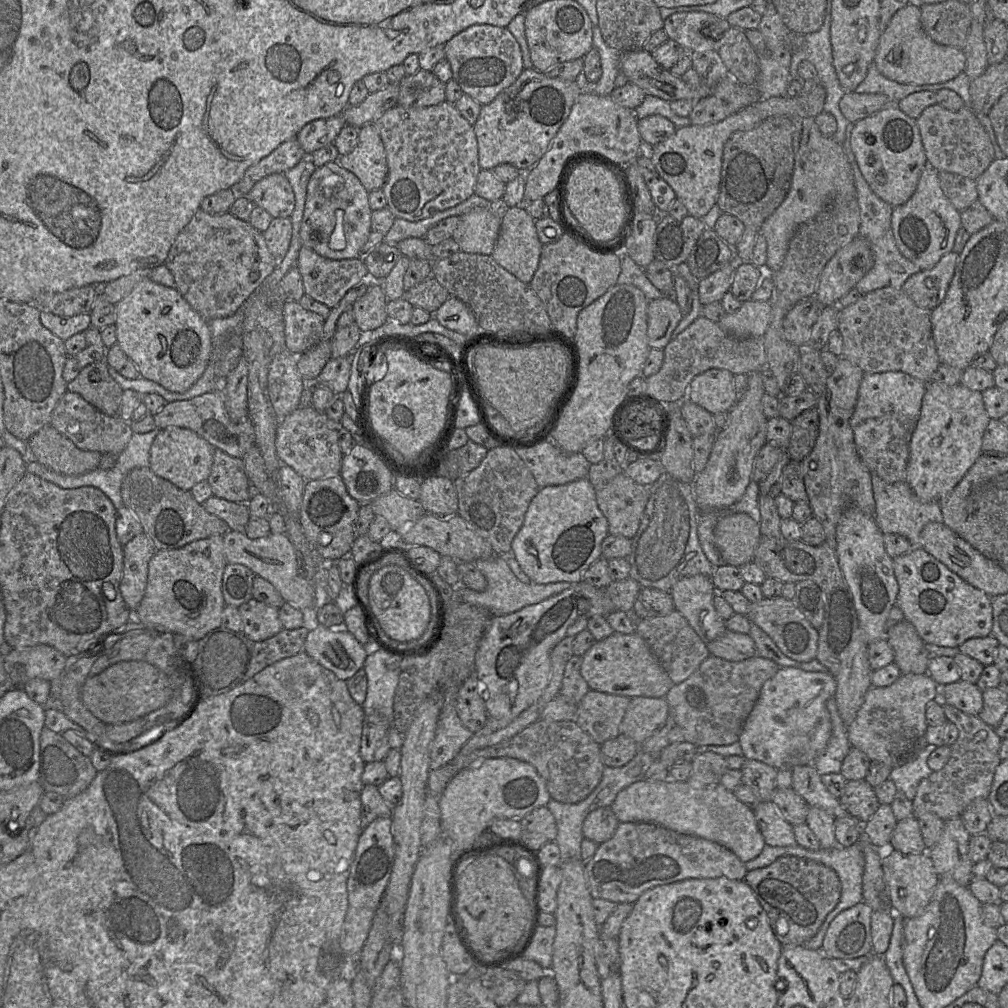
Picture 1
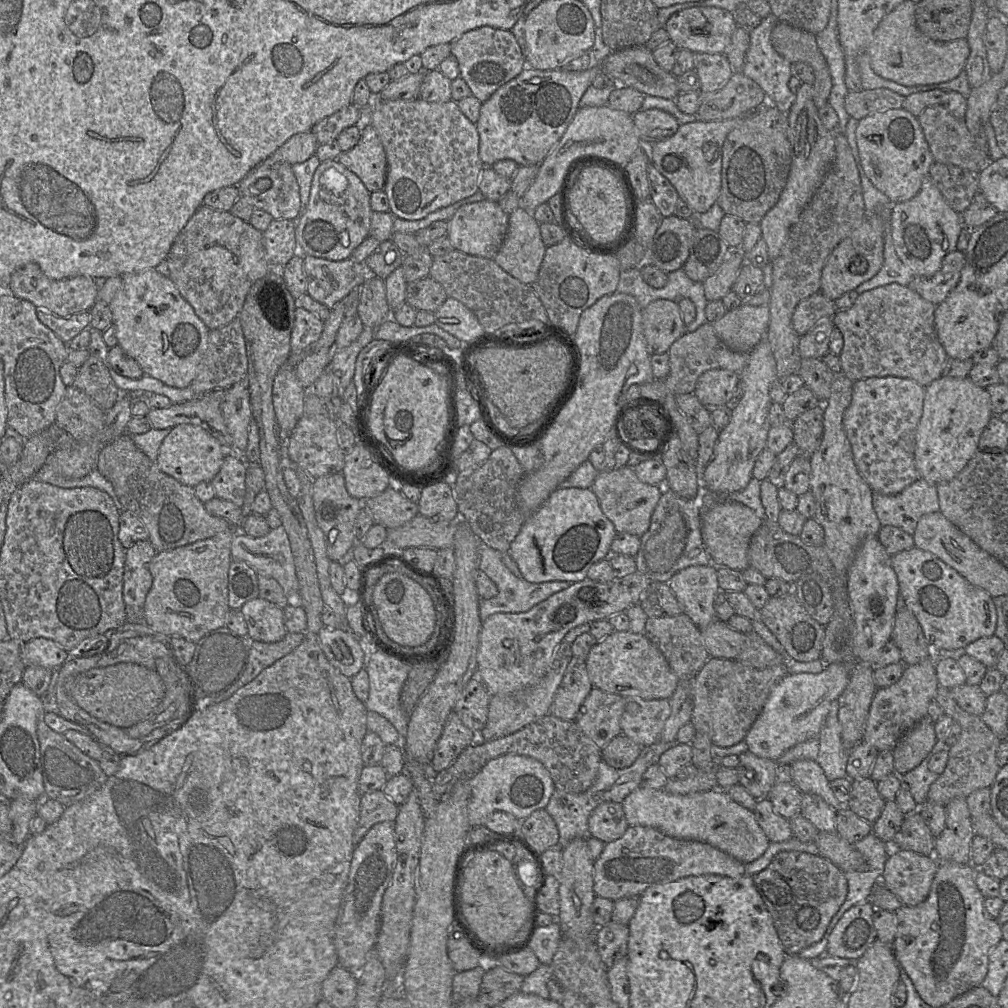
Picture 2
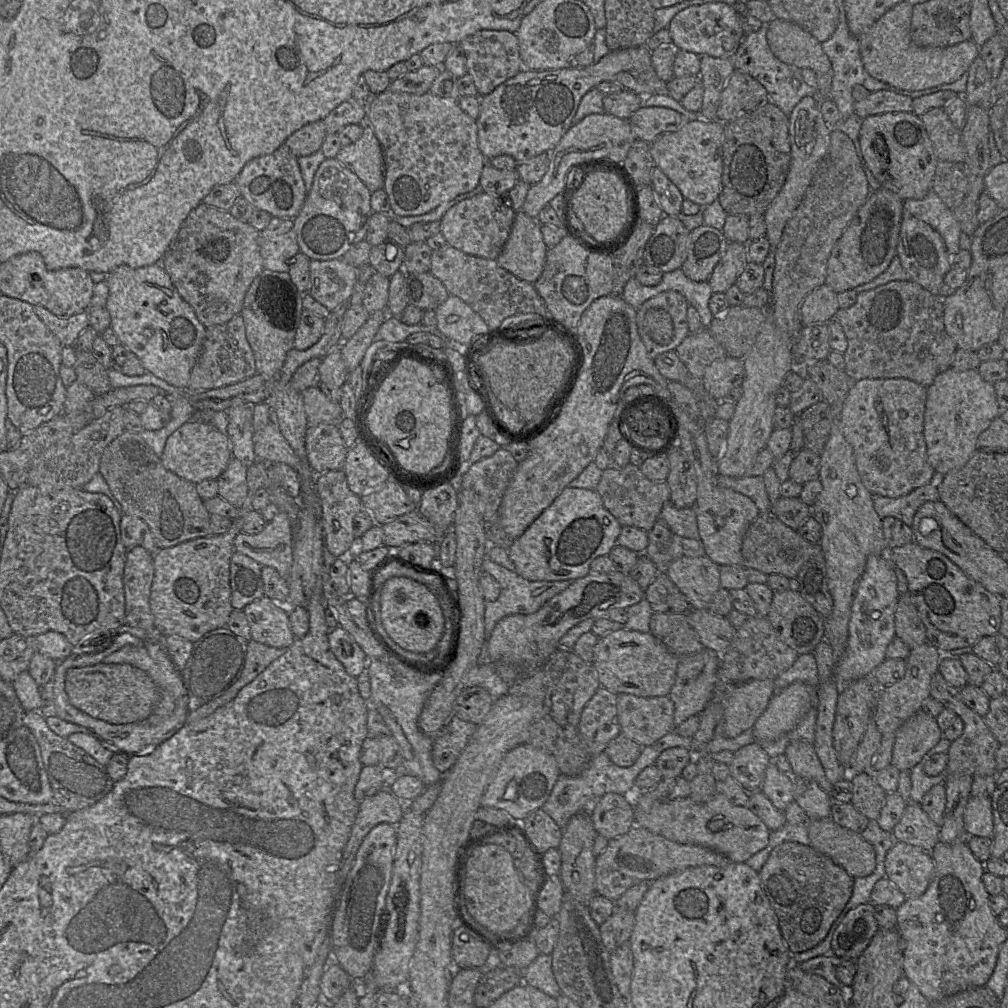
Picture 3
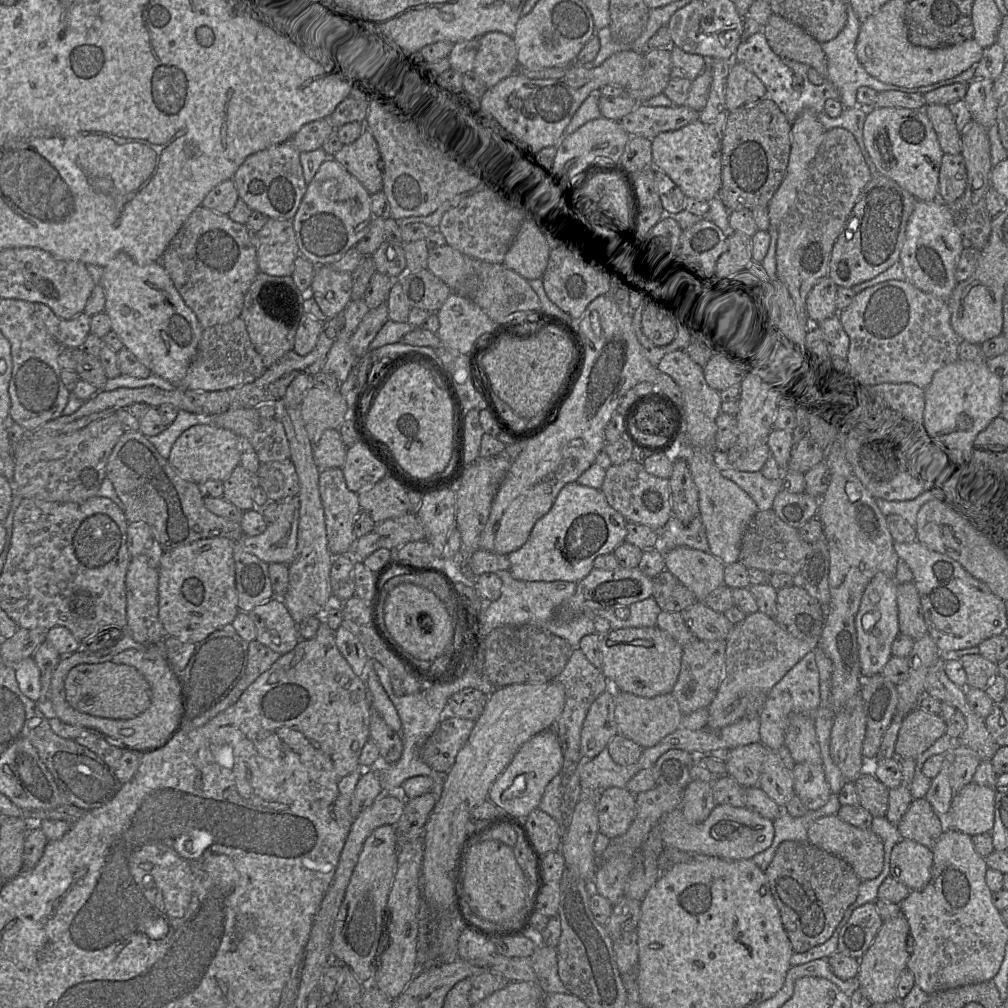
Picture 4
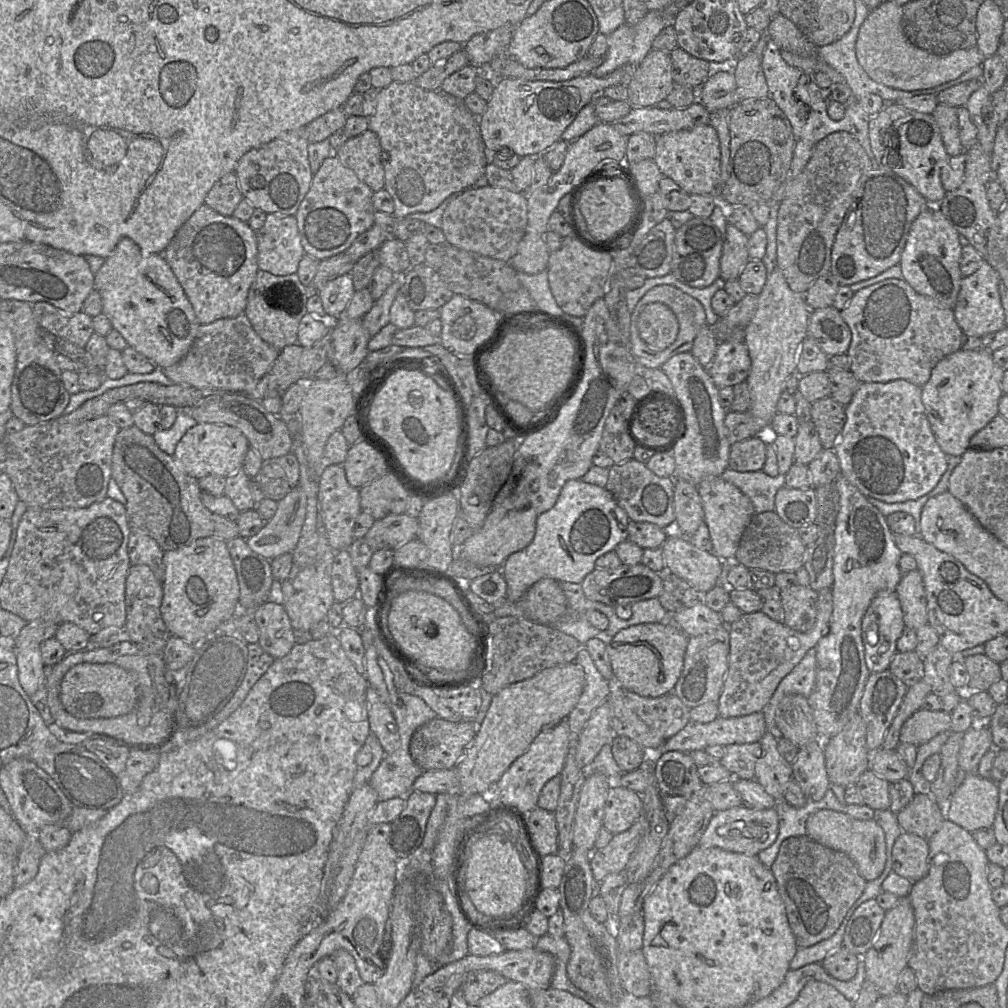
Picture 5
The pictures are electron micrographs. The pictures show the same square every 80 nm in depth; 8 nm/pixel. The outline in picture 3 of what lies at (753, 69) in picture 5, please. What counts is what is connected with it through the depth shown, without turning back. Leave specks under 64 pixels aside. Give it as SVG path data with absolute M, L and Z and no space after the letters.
M735 69L721 93L716 119L731 122L766 101L766 88L751 75Z

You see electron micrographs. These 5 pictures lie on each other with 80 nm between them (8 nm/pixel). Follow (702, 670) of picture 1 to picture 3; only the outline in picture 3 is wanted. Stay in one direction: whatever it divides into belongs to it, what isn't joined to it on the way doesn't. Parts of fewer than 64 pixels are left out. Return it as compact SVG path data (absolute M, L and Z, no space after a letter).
M716 674L713 696L723 706L723 737L734 738L745 730L752 729L773 694L774 680L719 683Z

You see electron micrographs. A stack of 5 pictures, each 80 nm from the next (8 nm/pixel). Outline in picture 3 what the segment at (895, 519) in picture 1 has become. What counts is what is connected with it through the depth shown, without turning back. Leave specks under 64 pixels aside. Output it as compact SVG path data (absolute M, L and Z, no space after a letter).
M935 472L929 483L897 498L873 495L875 511L882 520L893 517L911 527L915 514L924 503L939 501L938 486L943 478L943 474Z

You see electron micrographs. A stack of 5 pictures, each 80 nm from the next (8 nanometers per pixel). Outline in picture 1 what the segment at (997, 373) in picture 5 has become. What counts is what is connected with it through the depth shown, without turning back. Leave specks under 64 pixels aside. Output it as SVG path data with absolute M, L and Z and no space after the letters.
M927 383L910 440L905 479L920 500L940 501L958 484L982 453L982 438L989 420L981 392L961 384Z

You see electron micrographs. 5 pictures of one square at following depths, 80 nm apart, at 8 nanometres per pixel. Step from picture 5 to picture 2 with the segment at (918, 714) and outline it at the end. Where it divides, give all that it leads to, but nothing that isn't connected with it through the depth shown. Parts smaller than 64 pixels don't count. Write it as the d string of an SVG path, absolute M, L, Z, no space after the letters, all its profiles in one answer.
M928 718L921 720L901 737L893 749L894 772L902 775L917 767L936 742L934 723Z

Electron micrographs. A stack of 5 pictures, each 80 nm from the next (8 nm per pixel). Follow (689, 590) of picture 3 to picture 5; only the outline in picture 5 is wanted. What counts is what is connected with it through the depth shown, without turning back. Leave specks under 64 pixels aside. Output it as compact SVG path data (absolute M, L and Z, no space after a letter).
M675 520L663 528L666 540L662 544L665 572L686 581L702 594L719 585L723 561L712 552L691 544L675 529Z

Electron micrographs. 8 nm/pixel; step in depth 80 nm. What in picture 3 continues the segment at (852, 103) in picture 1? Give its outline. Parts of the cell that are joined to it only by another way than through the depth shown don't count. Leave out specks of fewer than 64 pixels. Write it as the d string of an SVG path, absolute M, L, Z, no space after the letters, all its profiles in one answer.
M890 90L871 92L865 99L854 103L854 113L862 119L889 112L912 112L913 99Z

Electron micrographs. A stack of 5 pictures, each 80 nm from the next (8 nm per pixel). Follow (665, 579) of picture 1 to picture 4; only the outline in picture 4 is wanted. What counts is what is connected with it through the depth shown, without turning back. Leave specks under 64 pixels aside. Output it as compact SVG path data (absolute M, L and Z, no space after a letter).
M671 515L665 525L657 532L654 548L663 554L680 546L709 553L705 528L699 516L690 523L683 524L674 515Z

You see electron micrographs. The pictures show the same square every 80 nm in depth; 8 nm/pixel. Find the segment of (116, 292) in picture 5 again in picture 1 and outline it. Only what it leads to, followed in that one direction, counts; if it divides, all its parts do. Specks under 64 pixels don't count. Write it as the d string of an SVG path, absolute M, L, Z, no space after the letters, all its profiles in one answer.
M145 277L134 286L129 295L114 306L116 343L137 367L140 377L171 392L183 393L203 375L212 350L209 321L198 314L177 289L163 286Z

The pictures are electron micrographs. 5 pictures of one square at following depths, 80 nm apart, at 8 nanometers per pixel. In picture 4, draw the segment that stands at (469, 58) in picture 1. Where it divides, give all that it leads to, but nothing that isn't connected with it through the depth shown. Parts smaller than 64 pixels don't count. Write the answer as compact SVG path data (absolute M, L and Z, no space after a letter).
M489 32L478 39L478 48L474 60L473 74L485 85L492 88L519 68L517 49L513 37L502 32Z

